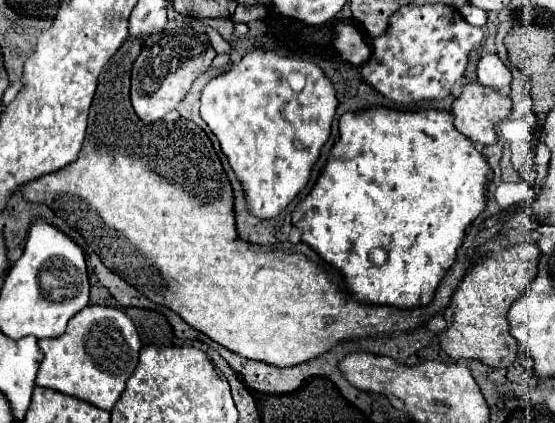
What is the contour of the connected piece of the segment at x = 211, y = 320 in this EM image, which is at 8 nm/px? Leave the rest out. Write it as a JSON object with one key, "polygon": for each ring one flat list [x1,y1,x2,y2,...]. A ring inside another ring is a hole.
{"polygon":[[126,39,122,43,122,47,116,51,116,55,104,65,102,73,100,73,100,81,98,81,98,89,96,89,96,95,94,95,94,103,90,107,90,117,88,117,88,133,86,133,86,141,84,141,84,147,80,151,80,157,54,171,54,173,48,173,44,177,38,177,26,185,20,187,20,193,24,195,26,201,38,201,38,203,46,203,58,217,62,217,72,229,76,229,84,239,86,243,98,253,98,257,102,259,102,263,106,267,110,267,110,271,114,271,116,275,120,275,126,283,130,283,132,287,136,287,142,295,146,295,150,301,158,303,158,305,164,305,168,309,172,309,174,313,178,313,188,325,192,325,194,329,206,333,212,341,224,345,226,349,242,355,242,357,248,357,248,359,254,359,254,361,266,361,266,363,272,363,276,367,292,367,292,365,298,365,298,363,304,363,308,359,314,359,316,355,322,355,324,351,332,349,338,341,342,339,354,339,354,337,366,337,366,335,372,335,372,333,392,333,396,331,396,321,398,321,398,327,400,329,414,329,416,325,420,325,422,321,430,319,434,313,442,311,448,303,450,303,450,295,454,293,456,285,460,283,464,271,466,271,466,265,452,265,452,269,448,271,448,275,442,279,430,307,420,307,420,309,412,309,412,311,402,311,402,309,394,309,394,307,374,307,374,305,364,305,364,303,356,303,350,293,344,289,344,283,340,283,338,275,334,269,330,269,328,265,324,265,324,261,318,259,318,255,304,243,298,243,298,245,292,245,292,243,280,243,280,251,278,249,270,249,270,247,262,247,262,245,250,245,250,243,244,243,238,239,236,235,236,227,234,227,234,211,232,211,232,201,234,201,234,195,232,195,232,187,230,187,230,181,220,165,220,159,208,139,208,135,198,127,194,125,192,121,176,121,176,123,166,123,166,121,160,121,160,123,154,123,154,125,146,125,142,119,138,119,138,115,134,113,132,109,132,103,130,103,130,73,132,73,132,65,136,61,136,57,140,55,144,47,144,41,142,39]]}

